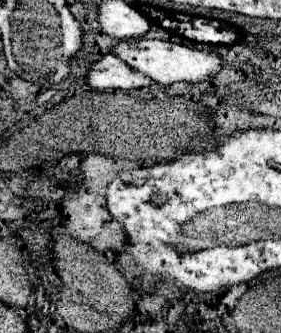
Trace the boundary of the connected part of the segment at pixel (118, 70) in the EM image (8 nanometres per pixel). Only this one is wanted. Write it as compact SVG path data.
M101 55L89 69L85 83L93 89L105 91L105 89L137 89L147 87L153 81L145 75L139 75L137 71L129 69L121 59L115 55Z

